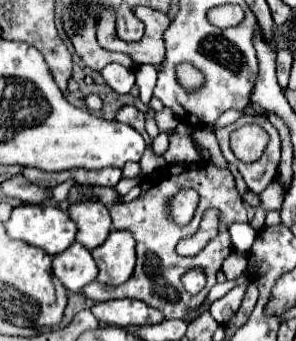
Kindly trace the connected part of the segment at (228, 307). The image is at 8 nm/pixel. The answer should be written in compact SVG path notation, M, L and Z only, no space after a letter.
M244 285L234 287L232 291L228 291L222 299L218 299L218 301L214 301L214 303L210 305L210 315L212 315L220 325L226 325L228 319L238 311L240 301L242 301L242 297L244 297L244 291L246 291Z

